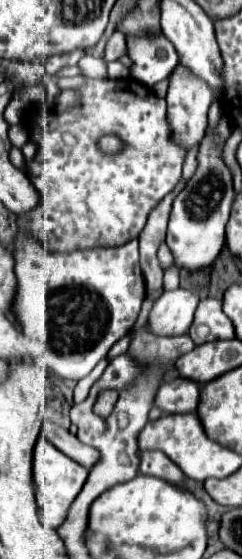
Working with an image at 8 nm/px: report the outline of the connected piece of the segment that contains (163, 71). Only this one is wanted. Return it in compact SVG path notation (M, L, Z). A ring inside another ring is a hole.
M127 36L127 54L133 60L131 76L149 88L167 80L179 64L177 52L165 36Z

